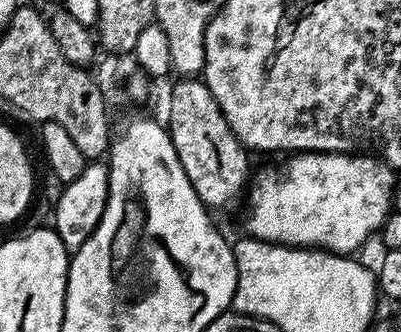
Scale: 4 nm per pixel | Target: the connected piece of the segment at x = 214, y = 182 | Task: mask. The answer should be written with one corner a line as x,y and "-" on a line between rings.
182,77
170,91
170,139
192,181
192,189
200,197
207,209
230,207
243,198
252,175
252,166
246,160
247,148
232,133
216,97
206,88
205,82
198,77

